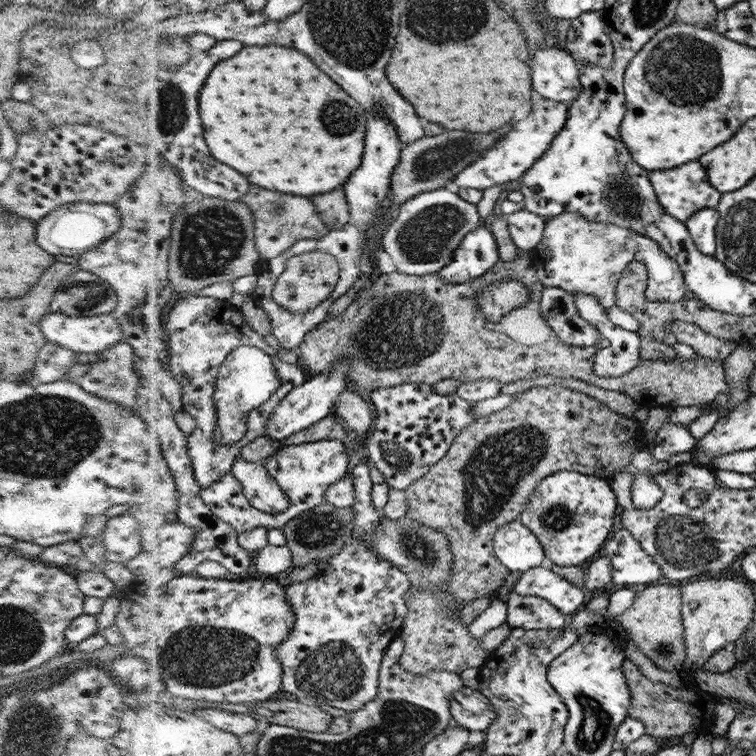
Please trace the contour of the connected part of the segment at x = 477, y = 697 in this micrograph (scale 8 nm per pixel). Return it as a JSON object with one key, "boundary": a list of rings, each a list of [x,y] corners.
{"boundary":[[[460,685],[450,696],[450,714],[452,721],[469,730],[486,731],[490,723],[496,719],[496,710],[490,700],[480,692],[479,688],[468,688]]]}

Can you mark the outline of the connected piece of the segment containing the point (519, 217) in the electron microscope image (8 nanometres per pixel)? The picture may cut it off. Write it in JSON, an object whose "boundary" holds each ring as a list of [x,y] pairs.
{"boundary":[[[522,208],[505,219],[514,244],[530,254],[530,250],[540,243],[548,218]]]}

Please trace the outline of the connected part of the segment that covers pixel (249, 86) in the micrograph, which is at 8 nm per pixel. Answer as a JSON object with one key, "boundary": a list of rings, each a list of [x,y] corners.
{"boundary":[[[254,45],[246,46],[238,56],[232,60],[222,62],[212,71],[210,80],[207,80],[202,90],[202,114],[206,124],[206,139],[209,142],[213,154],[224,164],[234,166],[242,174],[246,174],[254,184],[260,184],[268,190],[280,190],[286,194],[298,194],[298,196],[316,196],[316,194],[327,194],[346,186],[352,175],[363,166],[367,151],[367,135],[369,130],[369,110],[360,104],[339,82],[332,80],[326,72],[322,72],[310,56],[306,56],[300,50],[292,50],[287,46]]]}

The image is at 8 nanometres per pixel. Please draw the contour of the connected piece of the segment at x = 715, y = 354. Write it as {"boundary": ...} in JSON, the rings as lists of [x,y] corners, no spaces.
{"boundary":[[[679,318],[672,321],[672,332],[677,342],[688,344],[699,356],[724,360],[736,346],[737,341],[725,341],[704,332],[694,323],[681,321]]]}

